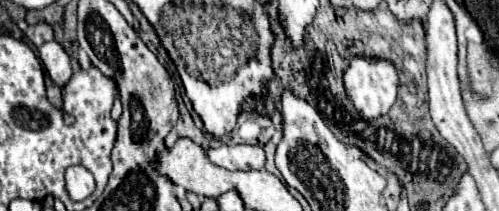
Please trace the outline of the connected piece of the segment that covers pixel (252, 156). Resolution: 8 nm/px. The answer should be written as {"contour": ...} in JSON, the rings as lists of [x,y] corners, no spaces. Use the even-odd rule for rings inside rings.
{"contour":[[[248,144],[220,146],[220,148],[210,148],[206,152],[214,164],[228,170],[264,170],[266,162],[266,154],[260,146],[248,146]]]}

